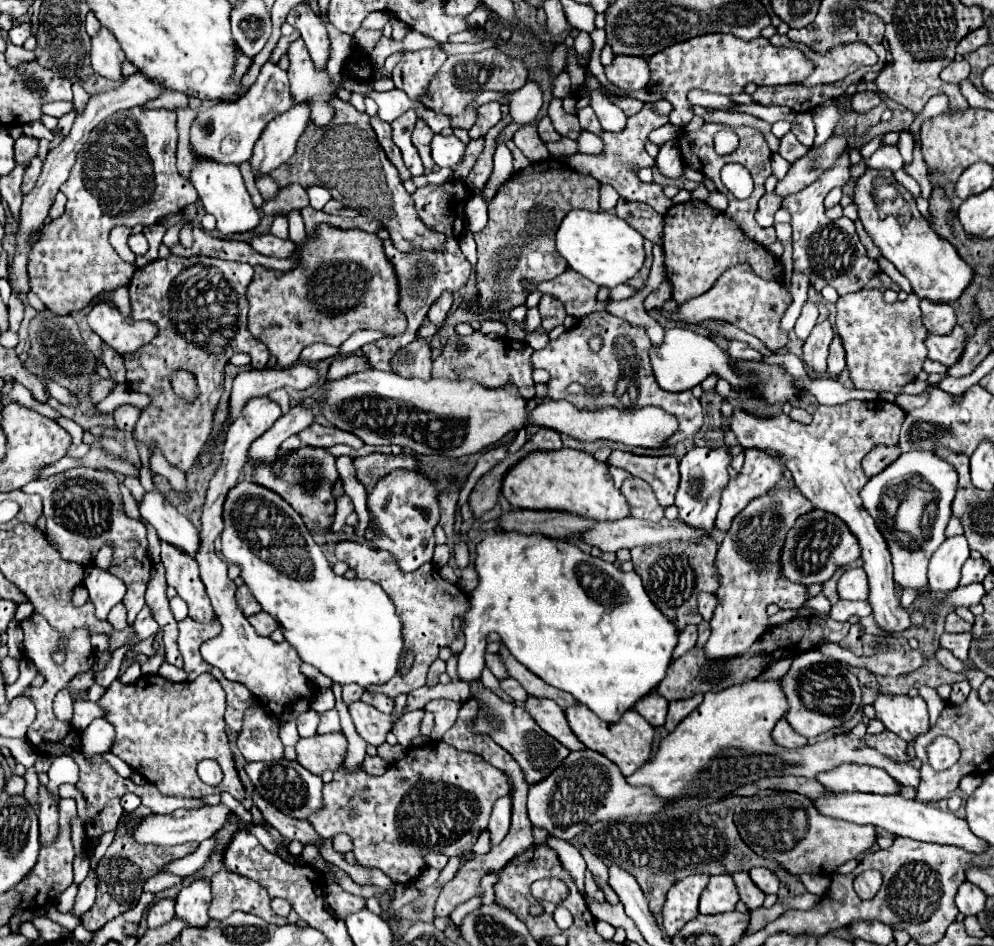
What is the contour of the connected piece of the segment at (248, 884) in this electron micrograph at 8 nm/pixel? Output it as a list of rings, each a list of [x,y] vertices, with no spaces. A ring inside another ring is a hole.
[[[220,870],[212,876],[212,904],[208,916],[222,920],[236,910],[256,914],[270,924],[286,924],[284,918],[272,912],[270,896],[260,884],[236,876],[232,872]]]

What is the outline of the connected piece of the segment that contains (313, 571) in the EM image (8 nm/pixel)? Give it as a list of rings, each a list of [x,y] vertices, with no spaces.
[[[238,482],[226,496],[226,502],[224,502],[224,530],[222,530],[222,536],[220,536],[220,542],[222,542],[222,558],[228,562],[228,564],[236,564],[242,568],[240,572],[240,578],[244,580],[244,584],[250,588],[252,596],[256,598],[256,602],[262,606],[264,612],[268,612],[272,618],[278,620],[278,624],[282,626],[284,630],[284,638],[290,642],[290,646],[298,652],[300,660],[302,662],[308,662],[312,664],[314,668],[318,668],[322,674],[330,676],[334,682],[340,682],[340,684],[350,684],[350,682],[356,682],[360,686],[368,686],[368,684],[384,684],[388,682],[394,674],[396,674],[396,668],[398,668],[398,656],[400,656],[400,650],[402,650],[402,636],[400,636],[400,618],[396,616],[396,610],[394,610],[394,604],[390,602],[388,594],[376,584],[376,582],[370,582],[370,580],[360,580],[360,578],[354,578],[354,580],[348,580],[344,576],[338,576],[334,574],[328,558],[324,556],[322,548],[314,542],[312,534],[308,532],[304,520],[300,518],[300,514],[282,498],[278,496],[274,490],[268,490],[268,488],[260,488],[258,484],[252,484],[252,482]]]

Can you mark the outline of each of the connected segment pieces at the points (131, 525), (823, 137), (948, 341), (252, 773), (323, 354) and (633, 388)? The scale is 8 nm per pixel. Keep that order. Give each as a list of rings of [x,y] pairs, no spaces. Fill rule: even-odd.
[[[74,468],[56,474],[48,480],[32,480],[22,490],[28,494],[38,494],[42,498],[44,516],[48,522],[46,540],[50,540],[50,544],[54,544],[66,560],[76,560],[78,564],[86,566],[92,562],[92,558],[96,556],[98,548],[104,542],[112,542],[114,560],[110,572],[126,584],[124,606],[128,608],[128,626],[132,626],[140,608],[146,604],[144,598],[146,584],[150,580],[153,564],[148,560],[146,526],[140,520],[132,520],[126,516],[116,476],[110,470]],[[92,510],[96,510],[94,520],[92,520]]]
[[[834,102],[832,106],[818,106],[812,112],[812,116],[814,116],[814,124],[816,124],[816,138],[814,138],[814,144],[810,148],[814,150],[814,148],[822,146],[832,136],[832,130],[838,124],[840,114],[838,114],[836,102]]]
[[[954,326],[954,330],[944,336],[928,334],[924,340],[926,348],[928,348],[928,358],[936,360],[944,366],[956,364],[956,360],[960,358],[960,352],[964,348],[964,338],[966,338],[966,332],[962,330],[962,326]]]
[[[280,758],[276,762],[252,762],[246,764],[246,772],[256,788],[256,792],[268,800],[272,806],[276,806],[280,812],[284,812],[286,816],[292,818],[300,818],[306,820],[318,812],[322,812],[324,802],[322,802],[322,778],[308,772],[306,768],[302,768],[296,760],[286,760]]]
[[[312,344],[312,346],[306,346],[300,354],[300,362],[320,362],[324,358],[332,358],[338,354],[338,348],[334,346],[328,346],[328,344]]]
[[[604,310],[604,312],[592,312],[584,316],[582,320],[576,322],[572,330],[560,334],[558,340],[548,342],[548,346],[542,350],[534,350],[534,354],[530,356],[530,362],[534,370],[544,368],[546,372],[550,372],[548,388],[550,388],[550,398],[554,400],[568,398],[574,406],[582,410],[596,410],[602,406],[612,406],[612,408],[618,408],[620,412],[634,412],[644,406],[656,406],[676,416],[678,430],[672,436],[668,436],[664,444],[664,446],[674,446],[700,432],[704,424],[702,406],[690,390],[672,394],[672,392],[664,392],[658,388],[656,380],[648,376],[648,346],[652,344],[644,328],[630,326],[626,320],[612,316],[610,312]],[[594,336],[602,338],[602,348],[598,352],[594,352],[588,344],[590,338]],[[570,384],[580,384],[584,388],[602,386],[602,394],[596,398],[596,402],[590,402],[584,394],[568,394],[566,386]]]

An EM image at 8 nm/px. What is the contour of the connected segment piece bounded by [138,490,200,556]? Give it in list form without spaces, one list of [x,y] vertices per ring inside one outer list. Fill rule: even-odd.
[[[158,490],[146,492],[138,502],[138,508],[142,518],[156,528],[164,542],[172,542],[184,548],[190,556],[196,554],[196,548],[200,546],[198,530]]]

